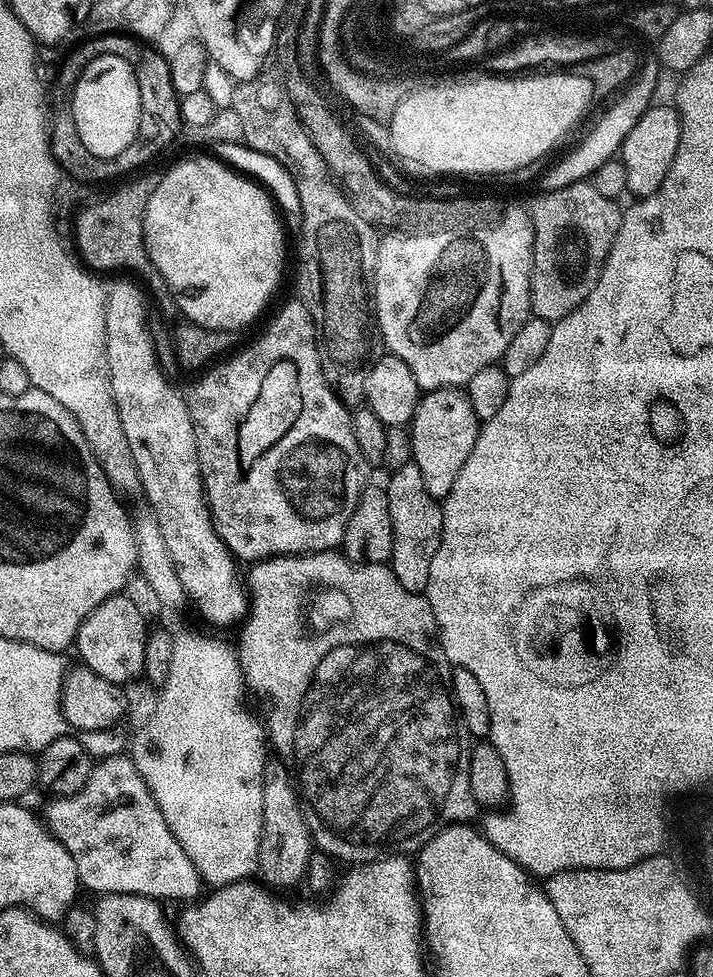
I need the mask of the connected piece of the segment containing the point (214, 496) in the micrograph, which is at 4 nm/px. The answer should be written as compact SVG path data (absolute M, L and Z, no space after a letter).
M292 298L292 301L273 318L272 325L245 352L238 352L228 358L233 360L225 359L220 362L225 364L217 363L209 367L199 377L201 380L193 386L192 396L187 397L188 413L190 422L194 426L194 438L198 450L200 476L204 479L204 496L208 500L212 519L216 522L216 532L219 533L227 548L231 548L236 554L248 552L249 561L252 562L267 560L273 556L298 556L310 552L330 552L339 549L344 543L344 527L348 525L350 514L354 514L354 506L366 483L366 477L364 477L366 465L362 450L358 450L349 409L332 391L324 377L324 371L320 365L322 352L318 347L318 328L307 304L299 298Z

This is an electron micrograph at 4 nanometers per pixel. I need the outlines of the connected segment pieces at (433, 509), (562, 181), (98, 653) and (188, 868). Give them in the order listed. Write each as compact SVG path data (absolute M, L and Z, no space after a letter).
M411 462L391 473L386 491L390 502L390 522L392 523L392 573L406 586L406 590L423 593L430 578L430 562L434 562L434 554L442 538L442 522L444 509L441 501L435 500L426 490L426 482L422 478L422 470Z
M655 63L648 64L639 69L638 75L616 96L615 99L608 104L608 112L604 112L600 116L600 121L596 125L587 129L584 141L573 150L569 156L564 156L544 177L541 178L539 186L544 192L548 190L558 190L562 186L570 186L587 181L594 170L598 170L598 166L602 166L602 162L613 159L619 153L620 147L624 145L626 134L630 134L630 130L634 130L634 126L638 122L638 118L642 118L642 114L653 103L652 91L656 88L656 68Z
M117 594L102 602L82 622L76 635L75 651L80 651L79 663L94 670L106 682L128 686L131 680L144 676L146 662L146 642L150 635L144 629L144 616L140 608L128 597L128 594Z
M119 754L101 759L93 767L92 776L86 786L82 786L82 790L69 796L49 799L48 809L42 812L42 819L53 838L74 858L76 872L80 875L81 885L85 889L88 887L90 891L96 892L95 894L113 892L151 896L164 902L195 901L201 895L200 888L202 889L198 870L194 862L190 862L186 850L182 850L178 838L174 838L170 826L166 826L162 810L158 810L146 782L142 782L142 774L138 774L137 761L126 755Z

